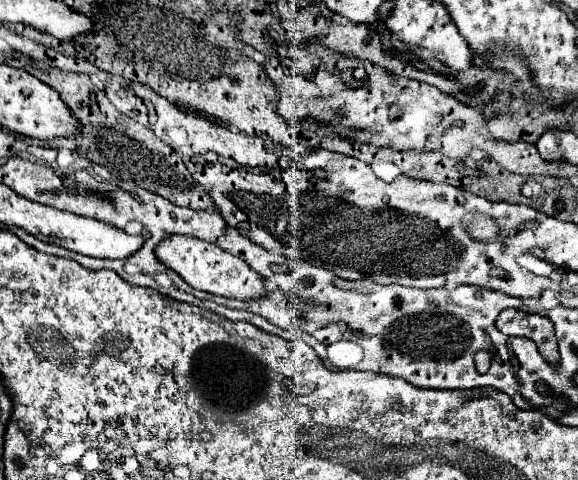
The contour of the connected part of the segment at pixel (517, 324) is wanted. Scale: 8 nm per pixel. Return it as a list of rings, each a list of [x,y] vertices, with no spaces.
[[[504,309],[498,315],[496,329],[508,337],[528,337],[538,345],[538,351],[550,365],[558,365],[558,345],[552,323],[536,313],[526,313],[520,309]]]

